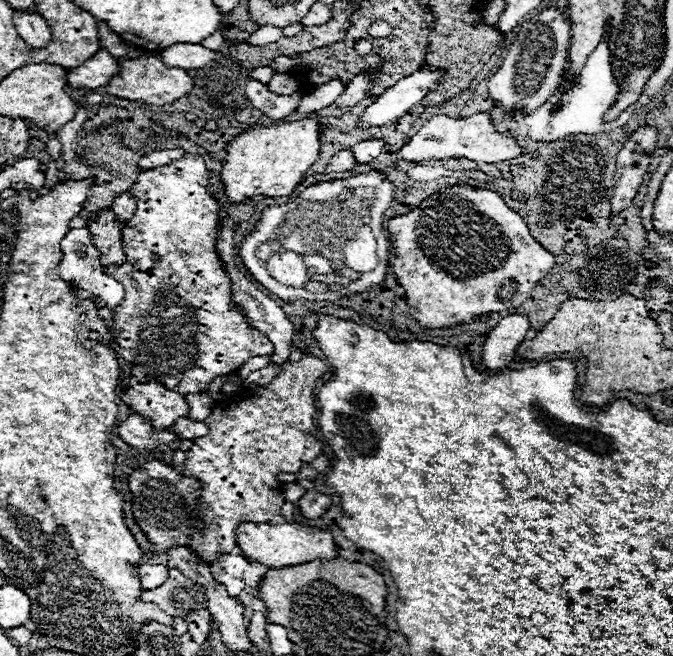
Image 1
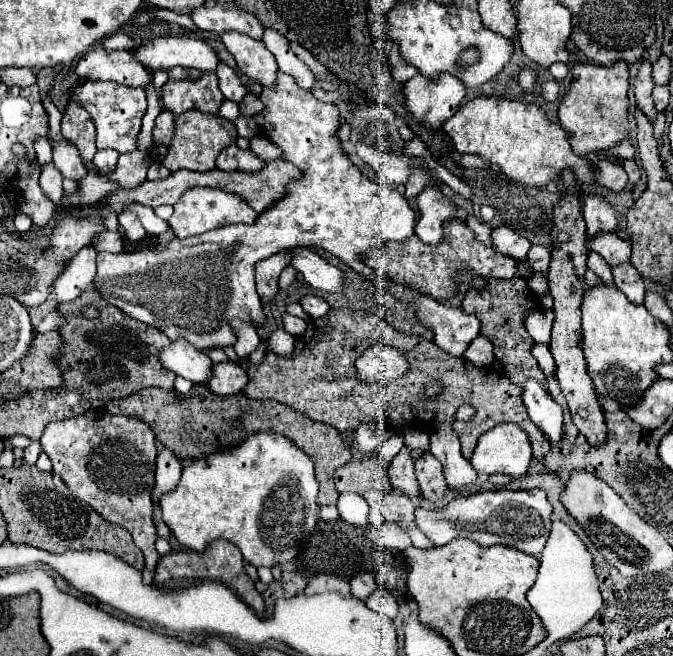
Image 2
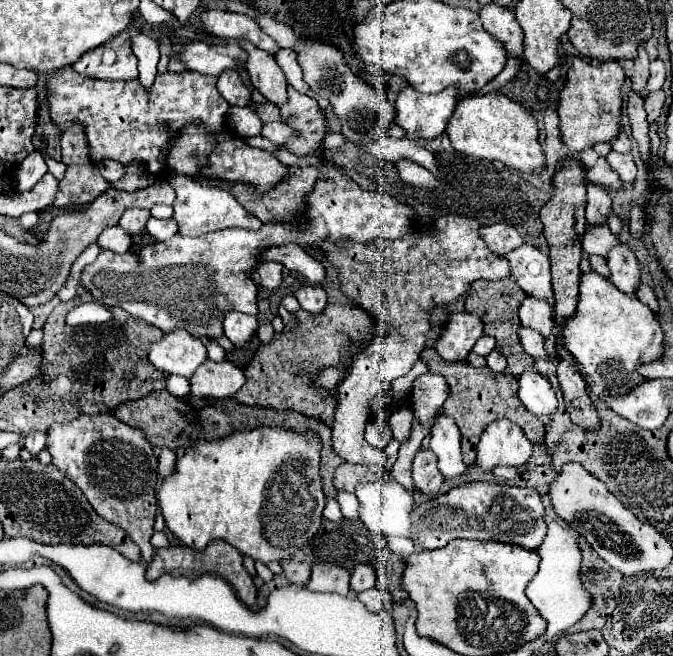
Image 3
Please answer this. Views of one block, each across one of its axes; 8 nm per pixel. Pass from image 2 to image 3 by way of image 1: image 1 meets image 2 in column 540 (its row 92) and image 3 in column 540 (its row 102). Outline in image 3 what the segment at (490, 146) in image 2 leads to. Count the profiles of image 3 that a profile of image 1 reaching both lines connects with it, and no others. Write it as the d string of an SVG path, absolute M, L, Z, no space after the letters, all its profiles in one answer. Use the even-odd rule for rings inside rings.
M502 92L464 96L448 120L446 134L454 150L486 160L500 160L518 172L540 172L544 164L542 146L538 142L536 118L518 102Z

